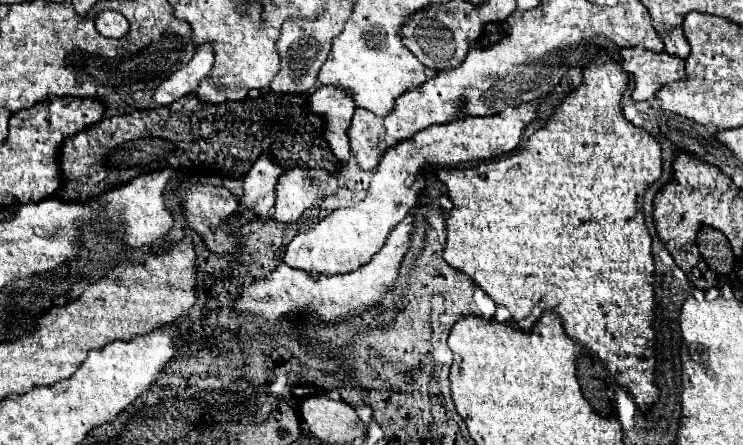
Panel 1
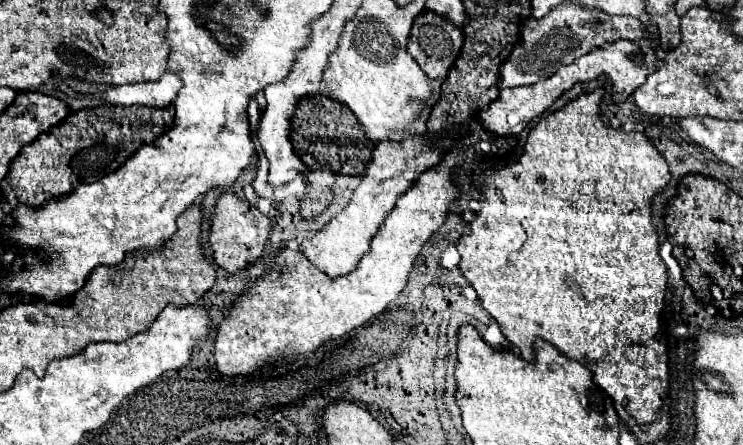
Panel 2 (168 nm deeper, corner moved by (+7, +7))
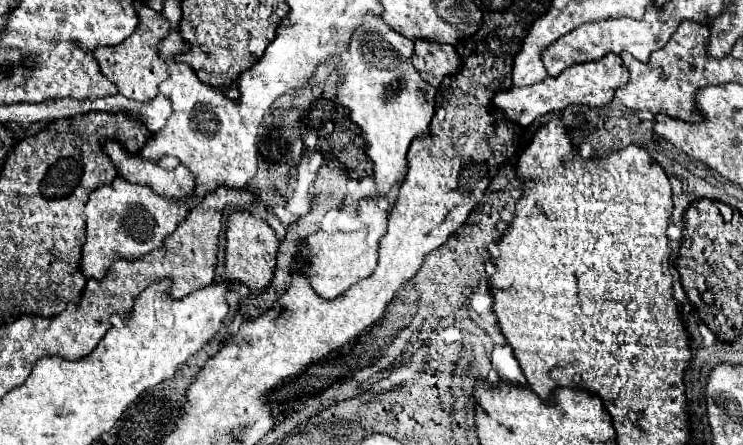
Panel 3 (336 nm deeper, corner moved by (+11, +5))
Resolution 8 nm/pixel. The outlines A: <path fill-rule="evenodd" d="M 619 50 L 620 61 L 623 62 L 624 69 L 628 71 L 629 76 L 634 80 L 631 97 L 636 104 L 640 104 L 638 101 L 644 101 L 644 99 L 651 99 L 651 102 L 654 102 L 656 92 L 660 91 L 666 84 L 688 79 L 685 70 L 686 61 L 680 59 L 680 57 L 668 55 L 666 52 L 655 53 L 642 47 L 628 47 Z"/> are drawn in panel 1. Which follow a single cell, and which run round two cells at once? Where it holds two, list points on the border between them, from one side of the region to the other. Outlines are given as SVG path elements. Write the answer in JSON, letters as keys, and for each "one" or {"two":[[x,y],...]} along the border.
{"A":"one"}

